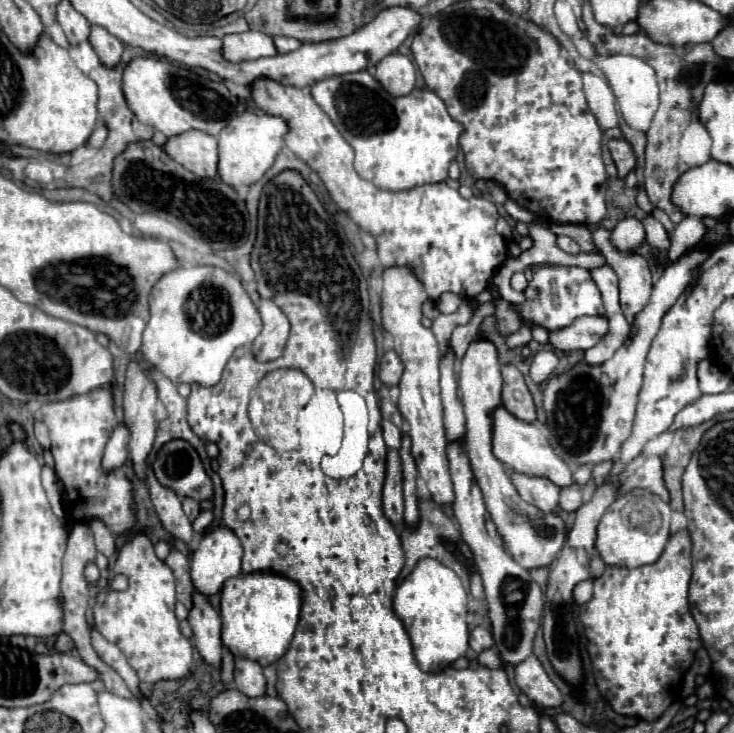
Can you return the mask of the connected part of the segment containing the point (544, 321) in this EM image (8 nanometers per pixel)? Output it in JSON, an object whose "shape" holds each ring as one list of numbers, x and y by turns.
{"shape":[[540,266,534,272,532,282,524,292,526,300,522,304,508,304,502,298,494,298,489,290,485,290,475,297,478,303,492,302,496,306,496,330,502,336,508,336,520,326,542,326,548,332,566,328,572,320,588,314,604,314,604,304,596,282,592,280,590,272,584,268,568,268,568,266]]}

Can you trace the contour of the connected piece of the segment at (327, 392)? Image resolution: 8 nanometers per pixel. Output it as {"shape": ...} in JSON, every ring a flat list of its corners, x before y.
{"shape":[[314,386,310,402,296,418,296,450,312,452,318,462,322,462,322,456,338,454,344,440,344,418,336,402,336,392,340,390]]}

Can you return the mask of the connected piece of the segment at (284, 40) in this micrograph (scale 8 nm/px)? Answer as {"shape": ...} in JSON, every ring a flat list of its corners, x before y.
{"shape":[[276,36,276,38,274,38,274,44,276,44,278,52,282,52,282,54,294,52,296,48,300,48,300,46,302,46,302,42,300,42,300,40,292,40,292,38,288,38,288,36]]}

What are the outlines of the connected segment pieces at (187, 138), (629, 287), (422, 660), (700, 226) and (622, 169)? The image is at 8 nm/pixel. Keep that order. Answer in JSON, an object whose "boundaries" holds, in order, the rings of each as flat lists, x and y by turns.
{"boundaries":[[[188,130,184,134,168,138,164,146,166,154,180,166,188,168,200,178,218,176,218,140,200,130]],[[596,228,592,232,594,244,600,250,600,254,606,258,606,262,614,268,620,280,620,306,628,320,628,324,634,324,634,318,638,312,644,310,644,306,650,300,652,294,652,276,648,262,640,254,622,254,610,244,610,232,604,228]],[[420,560,412,574,398,586,394,596,396,616,404,622,412,640,414,656,424,672,440,672,468,650,468,624,466,624,468,594,454,574,438,560]],[[686,216,680,224,676,224,672,232,672,246,668,250,668,258,678,260,686,250,694,248,708,232,710,228,700,218]],[[624,138,608,140,608,148,612,152,612,158,616,162,616,168,618,168,618,176,620,178,624,178,630,170,634,170,636,156,634,156,632,144,628,144,628,140,624,140]]]}

